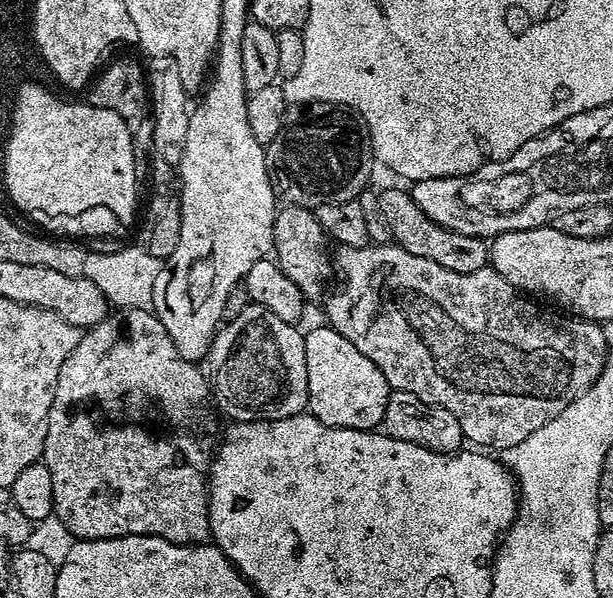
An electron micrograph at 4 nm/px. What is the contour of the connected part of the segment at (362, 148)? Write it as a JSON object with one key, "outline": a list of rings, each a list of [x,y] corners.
{"outline":[[[311,101],[288,110],[285,124],[267,145],[265,162],[273,192],[285,205],[298,205],[315,211],[323,207],[323,203],[347,203],[358,200],[370,184],[369,176],[372,175],[373,169],[375,170],[375,151],[371,147],[365,121],[358,113],[346,109],[343,105]]]}

